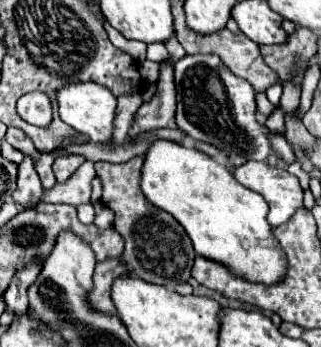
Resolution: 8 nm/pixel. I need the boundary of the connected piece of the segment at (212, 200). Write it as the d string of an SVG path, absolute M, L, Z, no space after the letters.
M171 140L151 142L145 152L139 186L153 206L177 218L199 256L213 258L251 282L275 284L283 278L287 262L279 242L271 234L267 202L261 194L239 184L229 168L217 164L201 150L185 148Z

